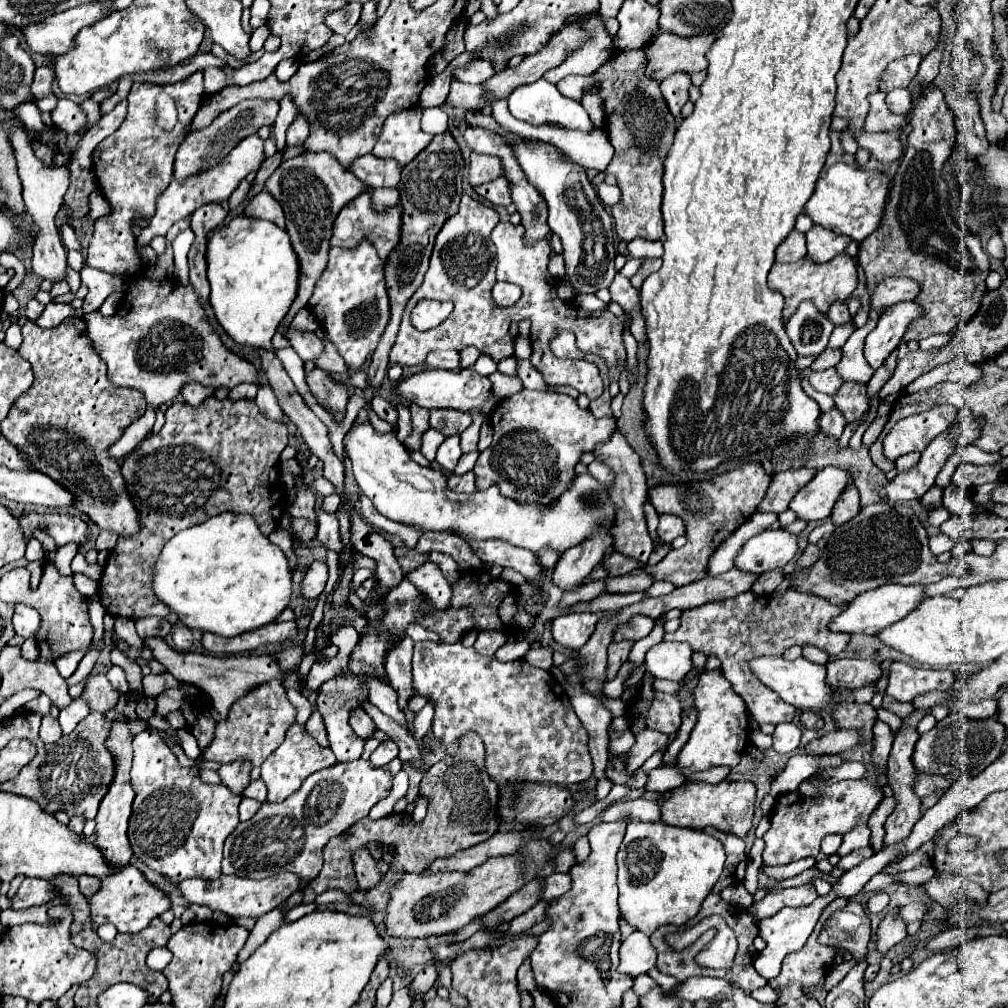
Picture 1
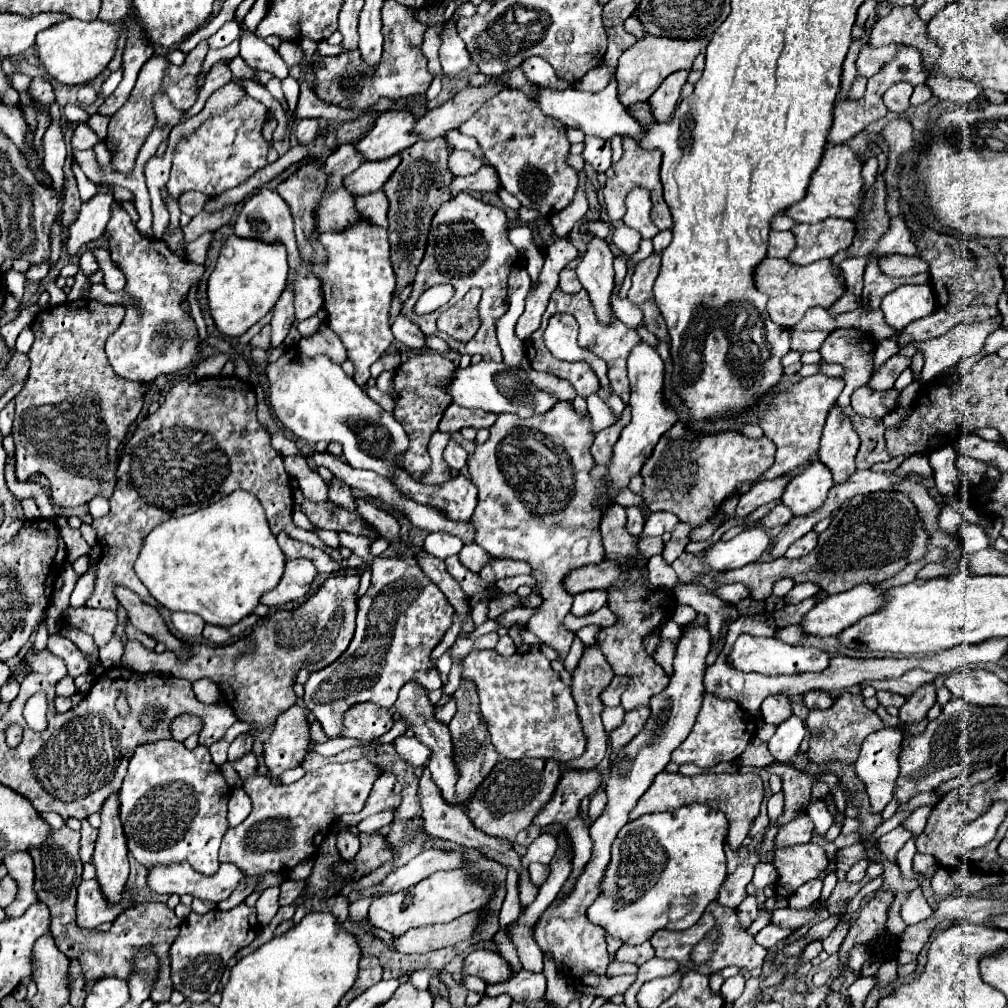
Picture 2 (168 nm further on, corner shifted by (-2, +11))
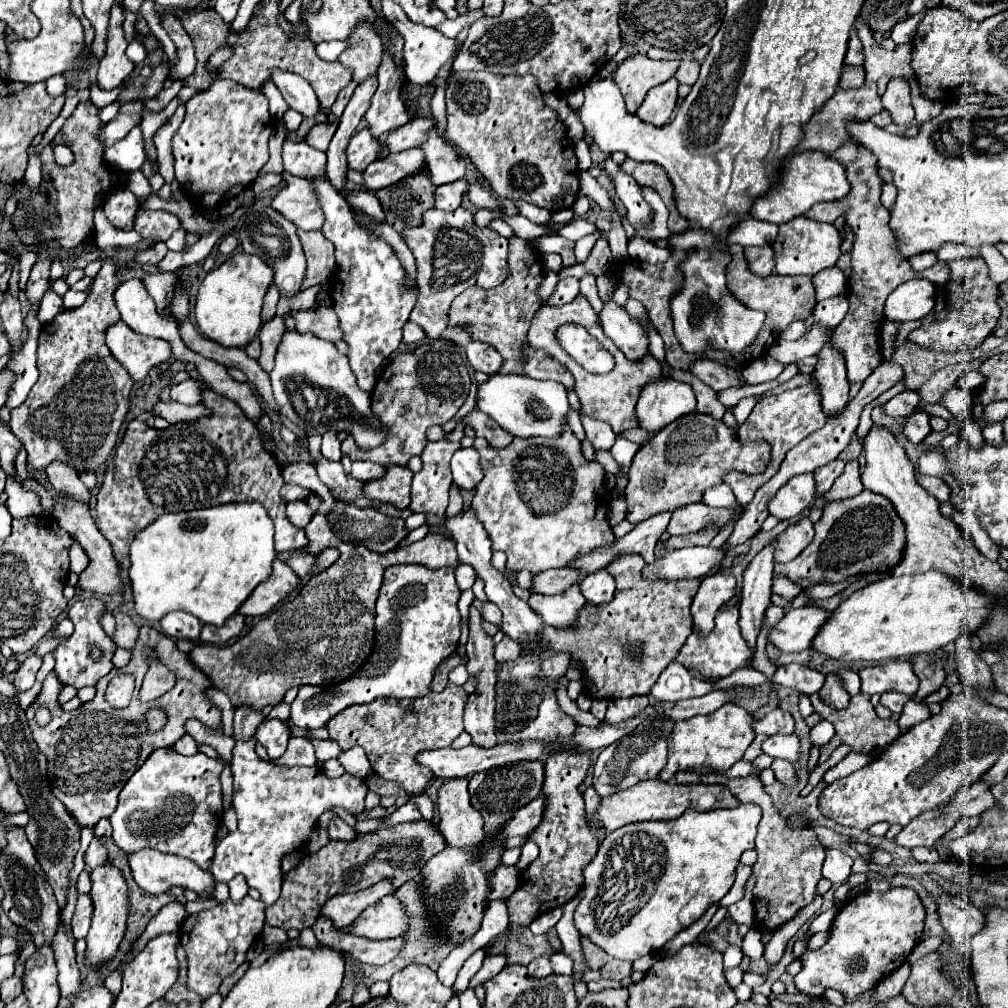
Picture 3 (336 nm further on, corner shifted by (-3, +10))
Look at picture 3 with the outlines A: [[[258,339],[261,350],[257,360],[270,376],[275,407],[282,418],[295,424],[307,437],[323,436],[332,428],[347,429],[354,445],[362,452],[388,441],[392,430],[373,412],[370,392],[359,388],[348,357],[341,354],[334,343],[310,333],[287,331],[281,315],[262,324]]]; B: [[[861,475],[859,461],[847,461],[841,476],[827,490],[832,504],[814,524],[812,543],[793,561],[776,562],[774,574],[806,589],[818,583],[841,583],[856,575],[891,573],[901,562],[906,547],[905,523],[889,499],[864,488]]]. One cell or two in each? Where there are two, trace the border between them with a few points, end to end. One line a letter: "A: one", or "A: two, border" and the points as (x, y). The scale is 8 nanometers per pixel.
A: two, border (286, 330), (276, 348), (273, 366), (268, 372)
B: two, border (863, 487), (852, 496), (832, 500)

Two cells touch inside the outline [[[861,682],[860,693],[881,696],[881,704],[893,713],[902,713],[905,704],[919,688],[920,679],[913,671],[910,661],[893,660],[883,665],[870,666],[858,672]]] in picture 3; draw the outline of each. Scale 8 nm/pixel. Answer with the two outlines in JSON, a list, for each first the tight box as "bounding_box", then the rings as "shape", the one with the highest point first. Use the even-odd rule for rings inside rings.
[{"bounding_box":[858,660,920,696],"shape":[[[893,660],[883,665],[875,664],[861,669],[858,675],[861,678],[860,693],[869,696],[893,691],[912,696],[920,685],[920,679],[913,671],[912,662],[907,660]]]},{"bounding_box":[881,692,912,714],"shape":[[[887,692],[881,696],[881,704],[885,707],[888,707],[893,713],[900,714],[902,713],[905,704],[912,699],[912,696],[904,695],[903,693]]]}]

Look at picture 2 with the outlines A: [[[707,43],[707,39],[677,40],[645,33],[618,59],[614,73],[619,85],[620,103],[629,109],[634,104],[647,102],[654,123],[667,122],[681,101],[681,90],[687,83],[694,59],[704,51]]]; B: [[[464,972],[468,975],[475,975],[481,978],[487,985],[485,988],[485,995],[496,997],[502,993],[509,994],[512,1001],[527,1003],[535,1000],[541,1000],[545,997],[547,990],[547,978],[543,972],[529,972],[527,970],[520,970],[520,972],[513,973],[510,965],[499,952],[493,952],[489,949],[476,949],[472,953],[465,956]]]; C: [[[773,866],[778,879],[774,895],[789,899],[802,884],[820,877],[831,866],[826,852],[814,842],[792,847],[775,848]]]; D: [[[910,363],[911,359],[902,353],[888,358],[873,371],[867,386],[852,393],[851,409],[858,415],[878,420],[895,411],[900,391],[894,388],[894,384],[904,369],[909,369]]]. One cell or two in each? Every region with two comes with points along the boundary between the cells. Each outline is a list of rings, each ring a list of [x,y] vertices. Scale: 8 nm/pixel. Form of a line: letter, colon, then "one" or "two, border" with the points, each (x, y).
A: two, border (687, 71), (679, 69), (672, 72), (657, 87), (647, 101)
B: two, border (513, 973), (505, 981), (489, 983), (487, 985)
C: one
D: two, border (866, 386), (876, 391), (883, 391), (893, 387)

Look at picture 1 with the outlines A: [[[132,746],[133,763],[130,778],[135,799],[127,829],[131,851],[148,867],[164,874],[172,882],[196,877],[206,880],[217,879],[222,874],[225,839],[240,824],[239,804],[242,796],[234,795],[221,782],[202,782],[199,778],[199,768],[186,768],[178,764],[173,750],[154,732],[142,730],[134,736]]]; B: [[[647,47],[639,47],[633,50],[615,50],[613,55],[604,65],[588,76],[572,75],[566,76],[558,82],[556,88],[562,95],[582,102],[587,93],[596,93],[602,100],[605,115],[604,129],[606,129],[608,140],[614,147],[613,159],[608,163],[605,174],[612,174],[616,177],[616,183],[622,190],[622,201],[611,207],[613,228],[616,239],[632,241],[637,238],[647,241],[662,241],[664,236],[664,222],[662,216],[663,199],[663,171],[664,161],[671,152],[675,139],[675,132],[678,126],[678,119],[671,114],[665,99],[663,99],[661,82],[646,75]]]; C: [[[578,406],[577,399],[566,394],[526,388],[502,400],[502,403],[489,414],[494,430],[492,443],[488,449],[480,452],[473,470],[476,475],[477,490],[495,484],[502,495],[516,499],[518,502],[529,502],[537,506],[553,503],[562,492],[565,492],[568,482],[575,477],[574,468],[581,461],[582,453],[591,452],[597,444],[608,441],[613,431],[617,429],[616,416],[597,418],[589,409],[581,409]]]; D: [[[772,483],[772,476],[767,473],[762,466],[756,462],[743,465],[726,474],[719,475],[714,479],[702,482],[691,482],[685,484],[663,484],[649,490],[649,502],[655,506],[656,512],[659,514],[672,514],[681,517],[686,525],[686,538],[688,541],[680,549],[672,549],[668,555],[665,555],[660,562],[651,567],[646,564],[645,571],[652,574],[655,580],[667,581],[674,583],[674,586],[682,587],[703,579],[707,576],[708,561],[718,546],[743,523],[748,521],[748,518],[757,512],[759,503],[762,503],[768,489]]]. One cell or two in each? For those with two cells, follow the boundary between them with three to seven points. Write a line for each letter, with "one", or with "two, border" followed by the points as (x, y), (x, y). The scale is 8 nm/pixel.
A: one
B: one
C: one
D: one

